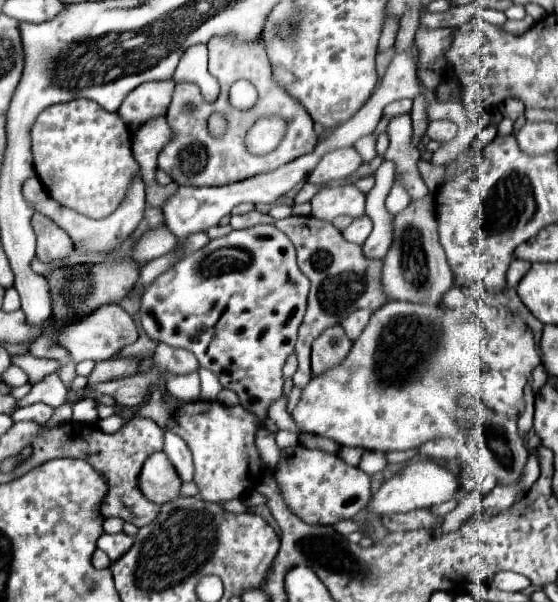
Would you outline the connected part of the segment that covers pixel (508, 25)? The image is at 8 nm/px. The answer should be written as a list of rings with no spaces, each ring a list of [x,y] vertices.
[[[525,16],[523,20],[507,20],[505,22],[505,30],[509,30],[511,34],[523,34],[525,30],[529,30],[533,26],[533,18],[531,16]]]

